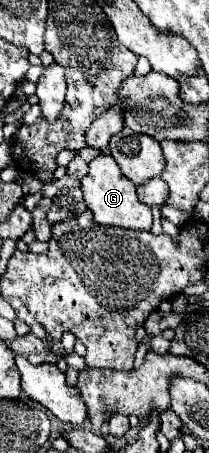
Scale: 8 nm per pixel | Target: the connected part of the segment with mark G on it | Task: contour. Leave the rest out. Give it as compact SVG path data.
M96 156L90 164L88 174L82 178L82 190L84 190L84 202L92 210L94 220L108 226L128 228L128 230L150 230L152 226L152 210L144 206L136 196L136 186L120 174L120 168L110 156Z

